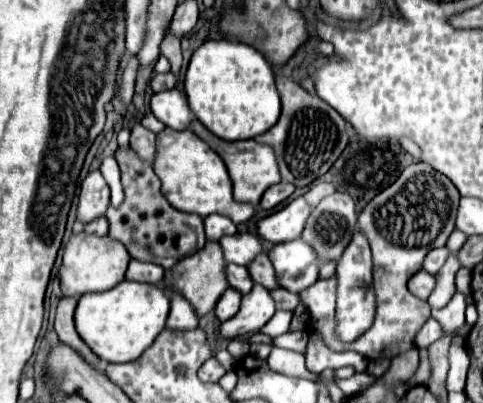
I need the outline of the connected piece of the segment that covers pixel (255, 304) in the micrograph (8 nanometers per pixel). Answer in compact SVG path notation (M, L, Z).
M254 283L252 291L242 295L240 311L236 313L236 317L220 325L220 335L224 339L236 339L236 337L258 333L268 323L268 319L272 319L274 313L276 307L270 297L270 291Z

